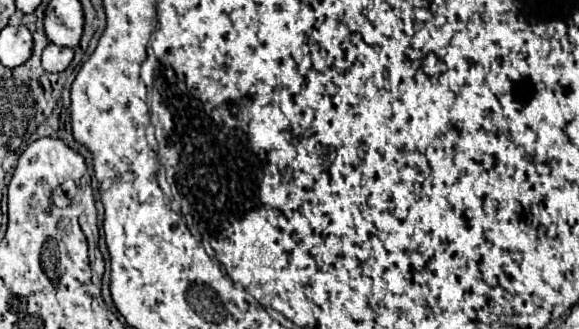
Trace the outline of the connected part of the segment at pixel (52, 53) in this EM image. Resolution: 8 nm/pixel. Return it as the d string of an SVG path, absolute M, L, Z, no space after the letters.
M48 44L42 52L42 66L46 72L64 72L74 58L72 48L62 48L56 44Z

